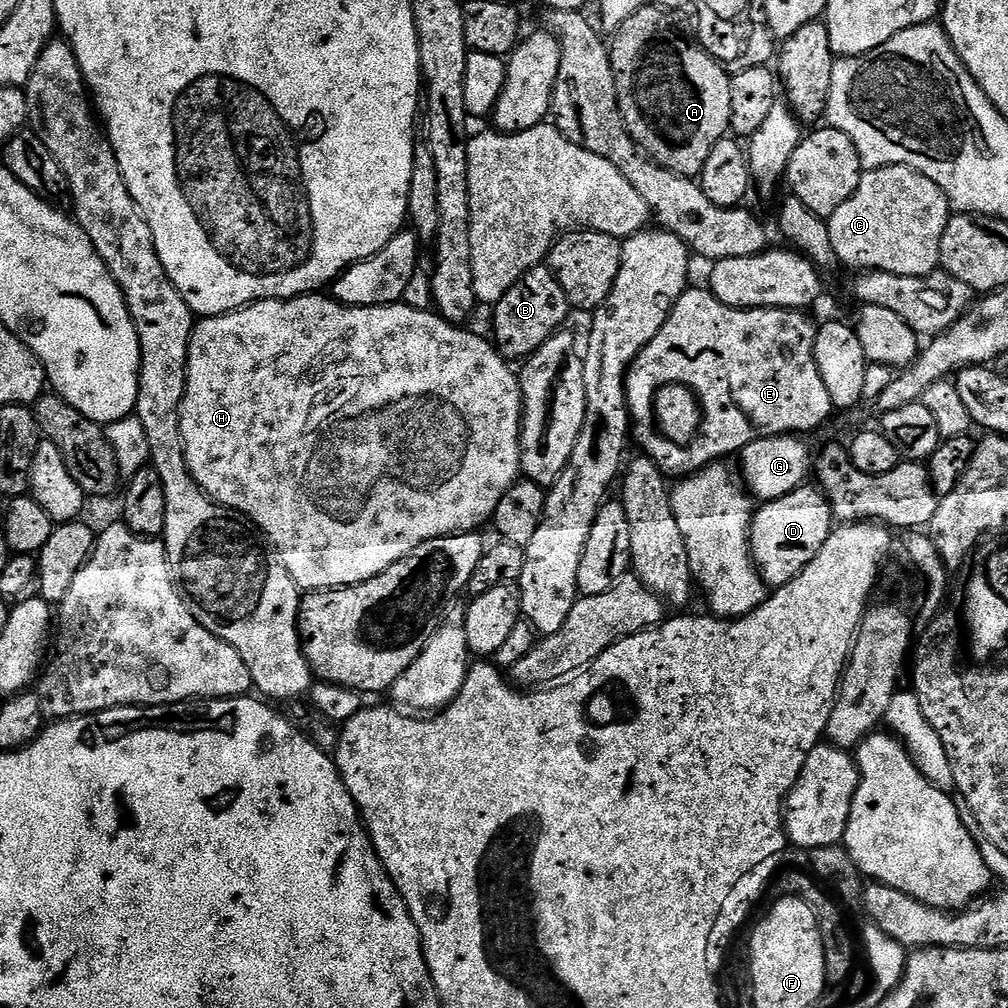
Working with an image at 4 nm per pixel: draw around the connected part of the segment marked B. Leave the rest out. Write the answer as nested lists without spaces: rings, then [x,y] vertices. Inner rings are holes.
[[[541,262],[526,270],[526,274],[522,274],[522,278],[518,278],[518,282],[514,282],[514,286],[510,286],[510,290],[506,290],[506,294],[502,294],[500,301],[491,309],[490,336],[505,360],[520,362],[537,352],[555,332],[561,331],[567,325],[564,323],[568,320],[568,312],[572,311],[566,290],[562,290],[547,263]]]

